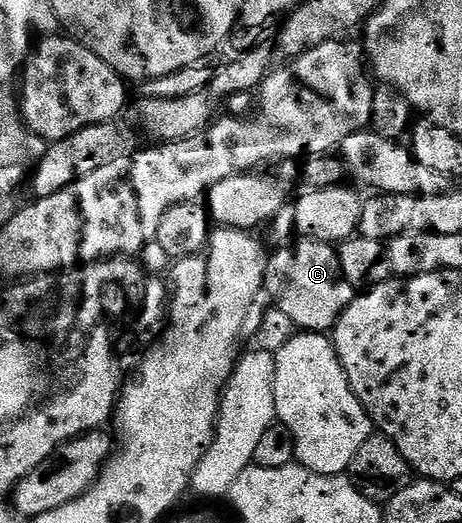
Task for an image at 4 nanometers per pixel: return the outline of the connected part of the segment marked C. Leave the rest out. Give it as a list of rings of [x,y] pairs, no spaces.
[[[298,239],[295,240],[295,242],[294,249],[282,249],[279,253],[271,252],[269,254],[266,263],[266,293],[272,298],[273,304],[274,301],[278,304],[279,311],[295,325],[295,330],[305,331],[308,333],[326,333],[327,331],[333,330],[335,323],[338,322],[343,311],[354,302],[356,290],[348,283],[348,279],[344,279],[344,275],[340,271],[340,259],[338,258],[338,251],[335,246],[325,245],[323,241],[307,241],[305,239]]]

